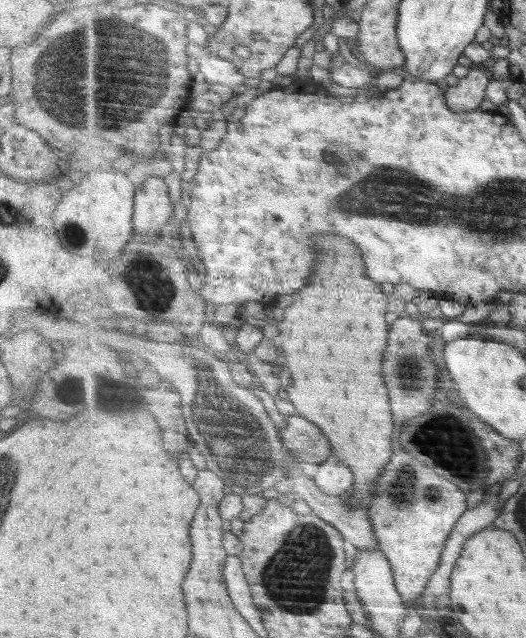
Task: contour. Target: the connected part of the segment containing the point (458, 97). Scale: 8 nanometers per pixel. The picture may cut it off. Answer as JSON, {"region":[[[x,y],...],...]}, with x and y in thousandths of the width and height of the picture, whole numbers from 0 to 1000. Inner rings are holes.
{"region":[[[899,103],[890,121],[876,122],[869,133],[848,143],[850,163],[859,174],[890,177],[909,171],[926,155],[924,139],[937,122],[924,103]]]}

